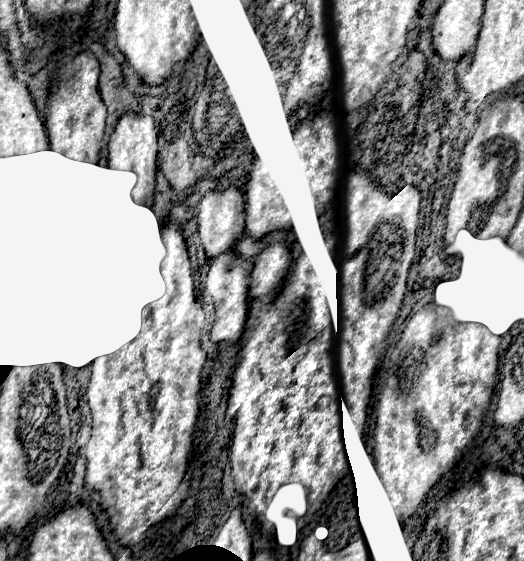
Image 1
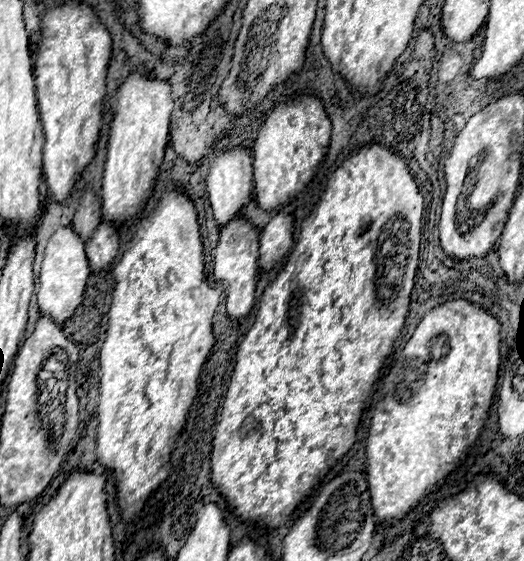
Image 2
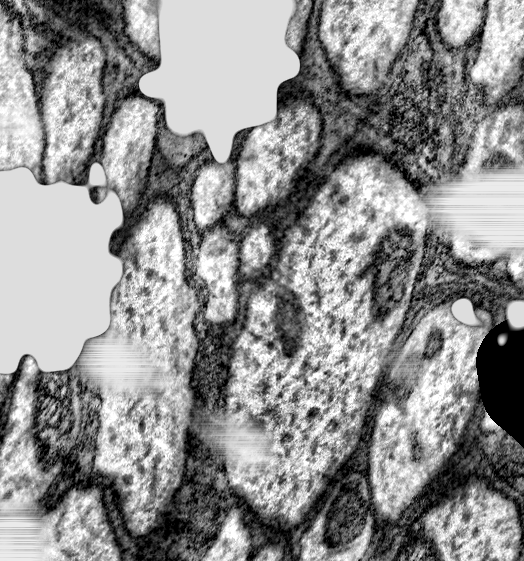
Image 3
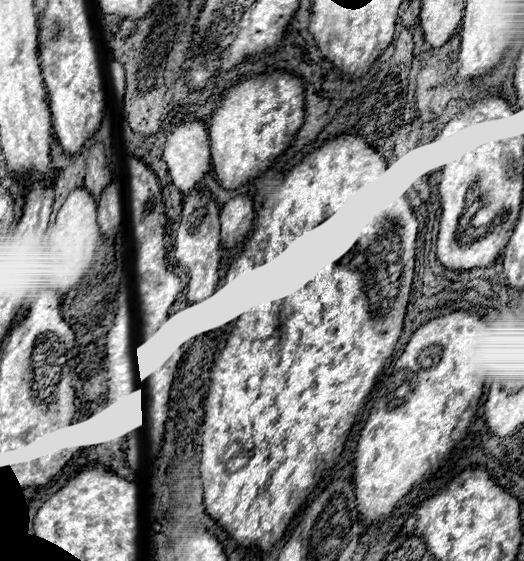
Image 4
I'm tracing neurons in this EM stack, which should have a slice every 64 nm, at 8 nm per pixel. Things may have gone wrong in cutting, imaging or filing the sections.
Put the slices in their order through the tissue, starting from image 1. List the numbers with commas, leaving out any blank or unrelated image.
1, 3, 2, 4

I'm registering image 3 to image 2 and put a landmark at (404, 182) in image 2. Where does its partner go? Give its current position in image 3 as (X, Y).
(405, 190)

